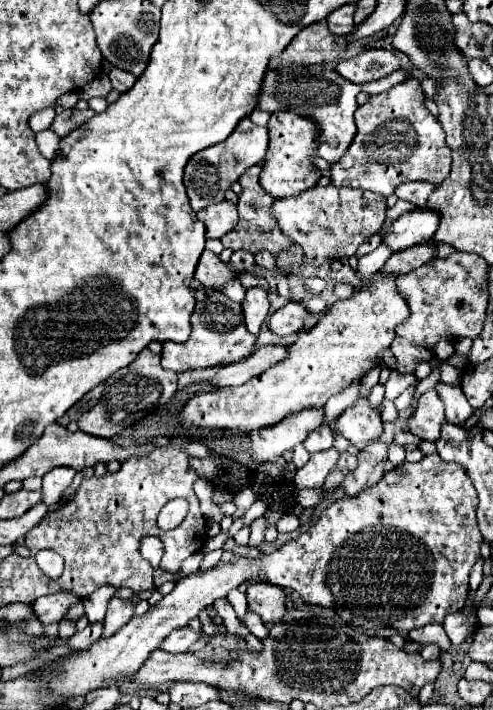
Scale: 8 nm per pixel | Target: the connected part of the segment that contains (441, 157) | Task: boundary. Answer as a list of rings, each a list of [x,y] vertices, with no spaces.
[[[407,79],[393,89],[373,95],[365,105],[355,111],[357,135],[347,149],[345,157],[331,165],[331,181],[337,187],[353,187],[353,189],[369,189],[383,197],[395,193],[395,187],[405,181],[429,181],[433,185],[441,185],[451,169],[451,149],[445,143],[445,131],[439,121],[425,107],[425,93],[421,87],[421,79]]]

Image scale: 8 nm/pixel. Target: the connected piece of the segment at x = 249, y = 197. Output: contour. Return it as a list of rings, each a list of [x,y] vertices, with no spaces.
[[[253,165],[253,167],[249,167],[249,169],[241,175],[239,183],[241,183],[241,187],[243,187],[243,193],[239,196],[237,203],[239,213],[237,227],[235,227],[233,231],[229,231],[229,233],[221,239],[221,243],[223,243],[223,247],[229,247],[229,249],[233,249],[233,251],[235,251],[235,249],[245,249],[245,251],[251,251],[253,255],[259,253],[259,251],[269,251],[269,253],[273,253],[273,255],[279,255],[279,253],[287,251],[287,249],[293,245],[293,241],[291,241],[291,237],[283,235],[283,231],[279,229],[279,225],[277,225],[277,221],[275,221],[275,217],[271,217],[271,205],[273,205],[275,197],[271,197],[271,195],[259,185],[259,173],[261,173],[261,167],[259,167],[259,165]]]

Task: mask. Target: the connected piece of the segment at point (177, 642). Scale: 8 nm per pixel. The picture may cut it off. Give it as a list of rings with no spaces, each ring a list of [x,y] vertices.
[[[183,627],[175,633],[171,633],[171,637],[167,637],[167,641],[163,641],[163,645],[159,645],[159,649],[167,651],[167,653],[185,653],[197,639],[201,637],[201,633]]]

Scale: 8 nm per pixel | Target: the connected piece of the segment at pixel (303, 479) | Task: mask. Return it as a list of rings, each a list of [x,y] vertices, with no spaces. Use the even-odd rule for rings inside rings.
[[[337,449],[321,451],[317,455],[311,455],[309,463],[295,473],[295,487],[297,489],[313,489],[313,487],[323,487],[323,481],[327,473],[335,467],[339,459]]]

